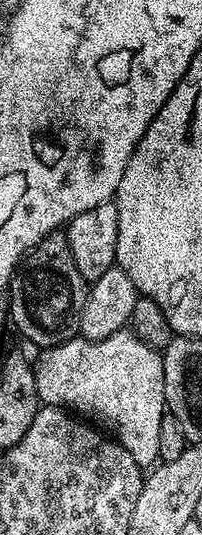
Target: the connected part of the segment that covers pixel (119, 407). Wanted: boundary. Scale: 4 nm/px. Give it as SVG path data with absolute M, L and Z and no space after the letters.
M126 329L102 339L68 339L66 343L44 348L40 355L41 360L35 363L35 374L42 404L68 409L82 420L100 425L112 438L125 446L127 453L131 453L131 457L135 457L135 461L143 469L152 468L158 462L159 425L167 413L163 355L158 348L147 345L132 330Z

